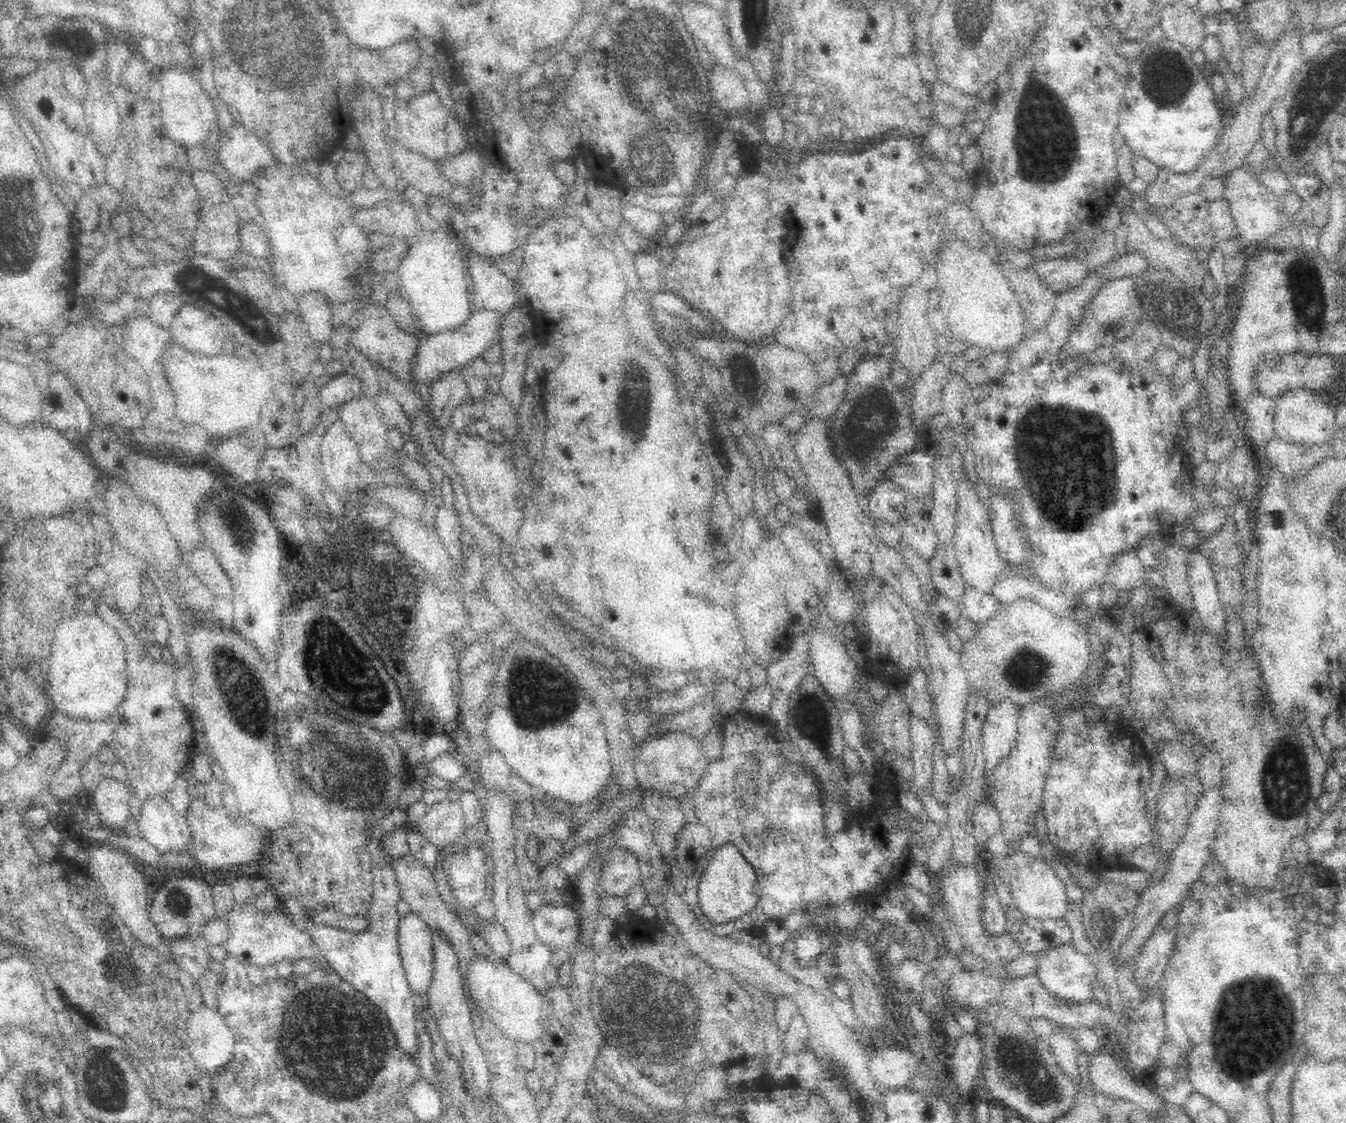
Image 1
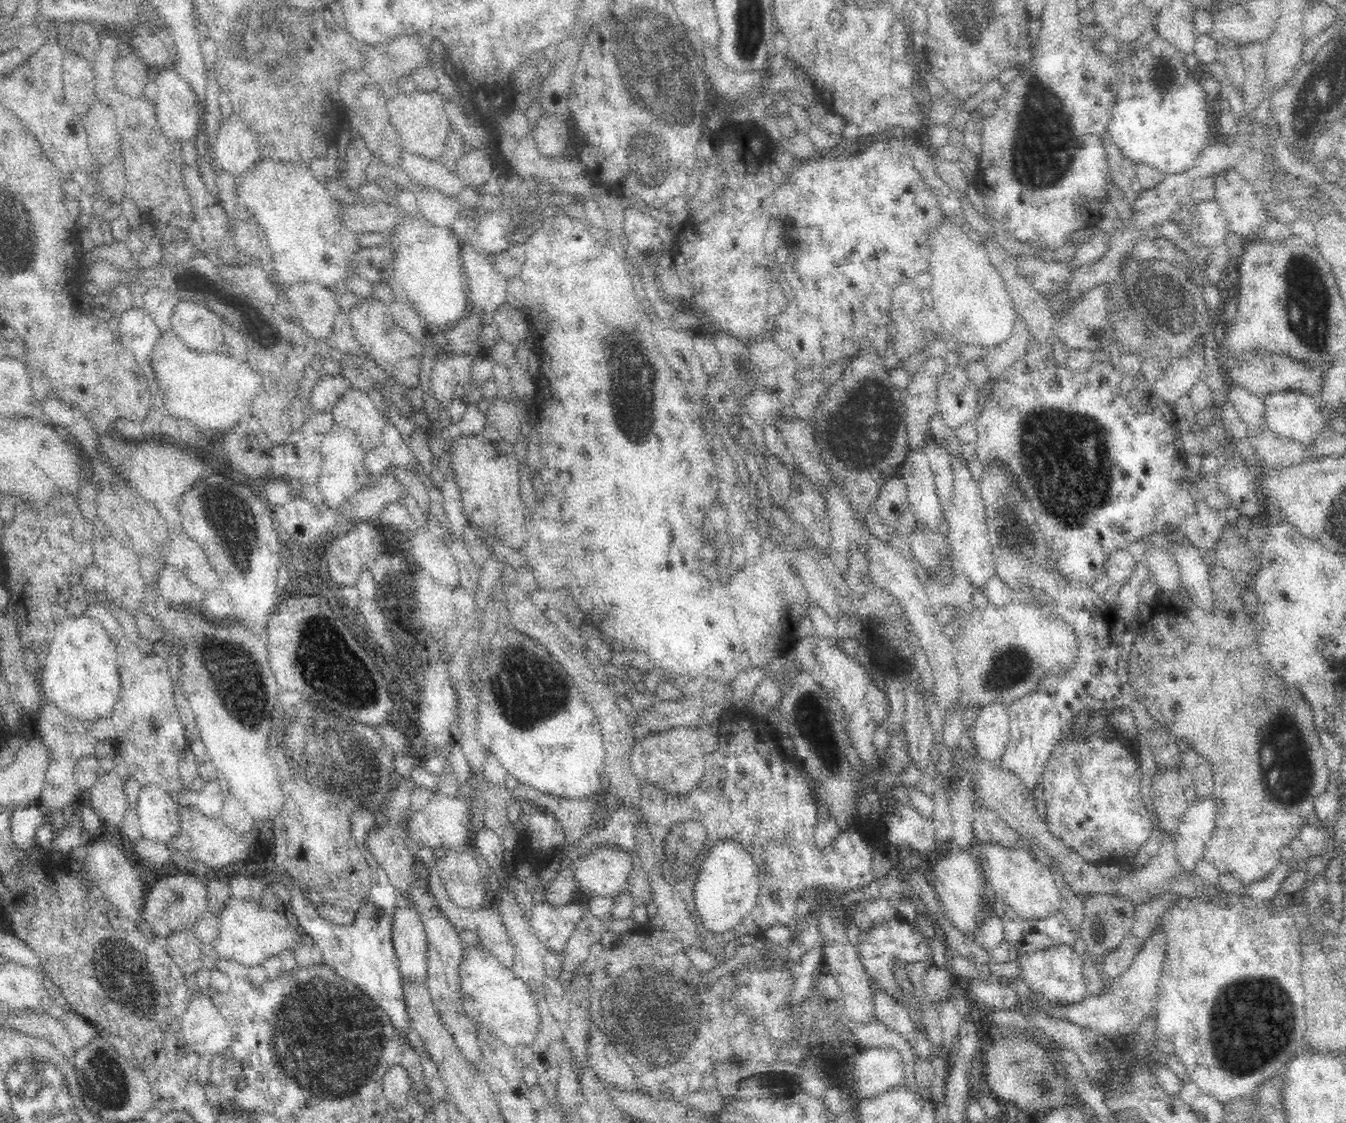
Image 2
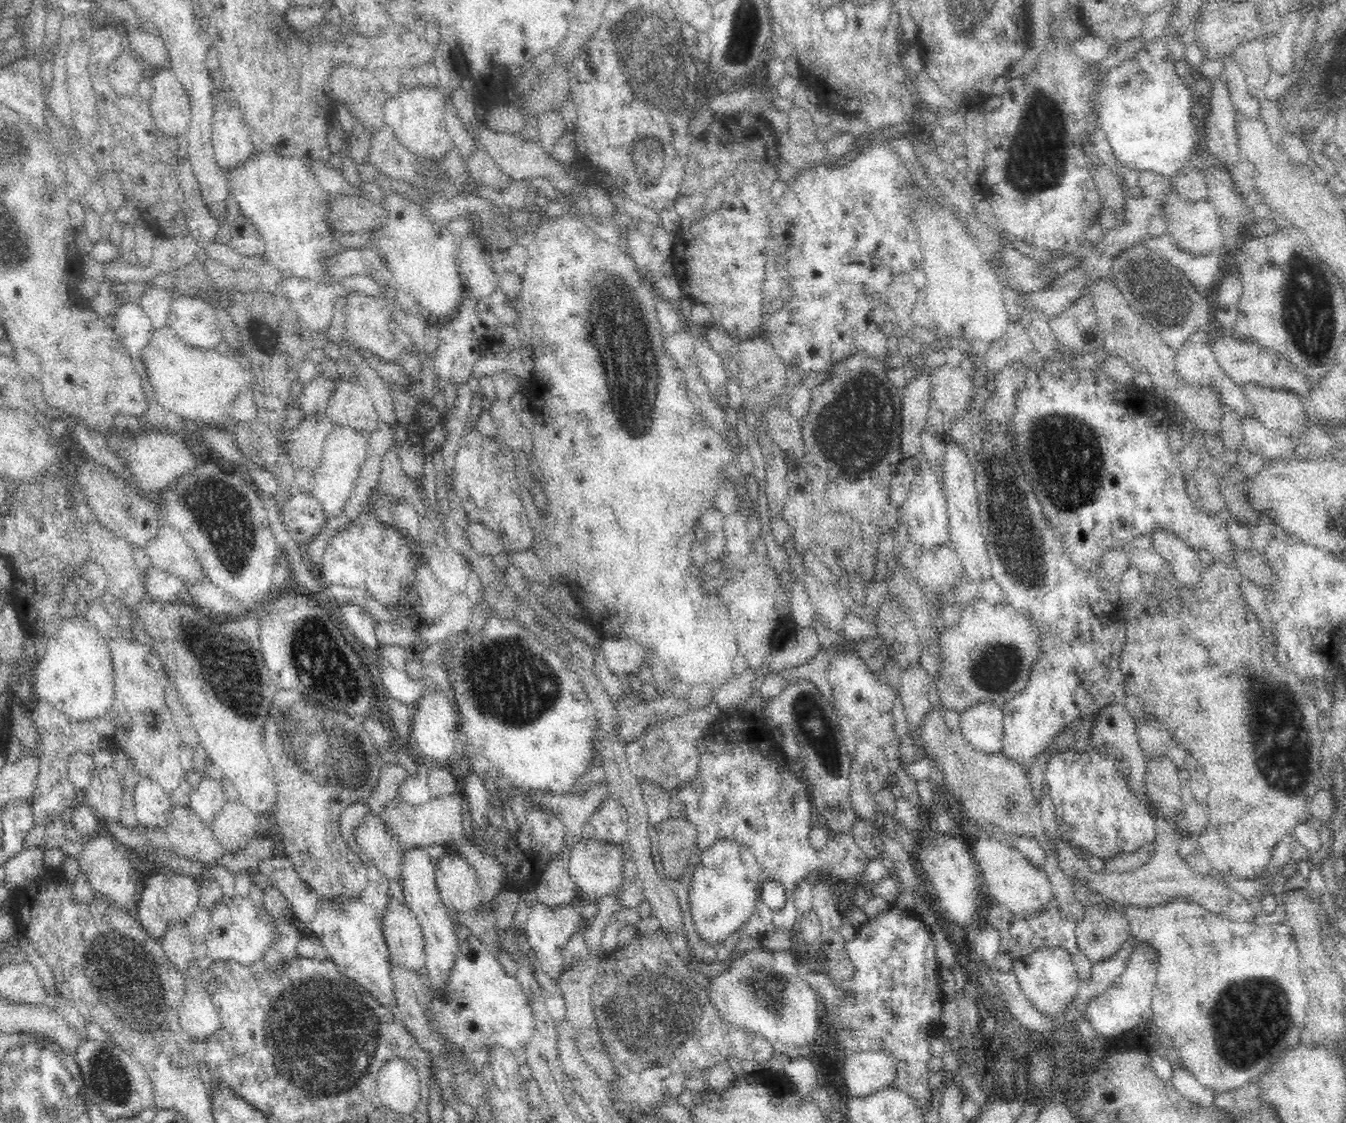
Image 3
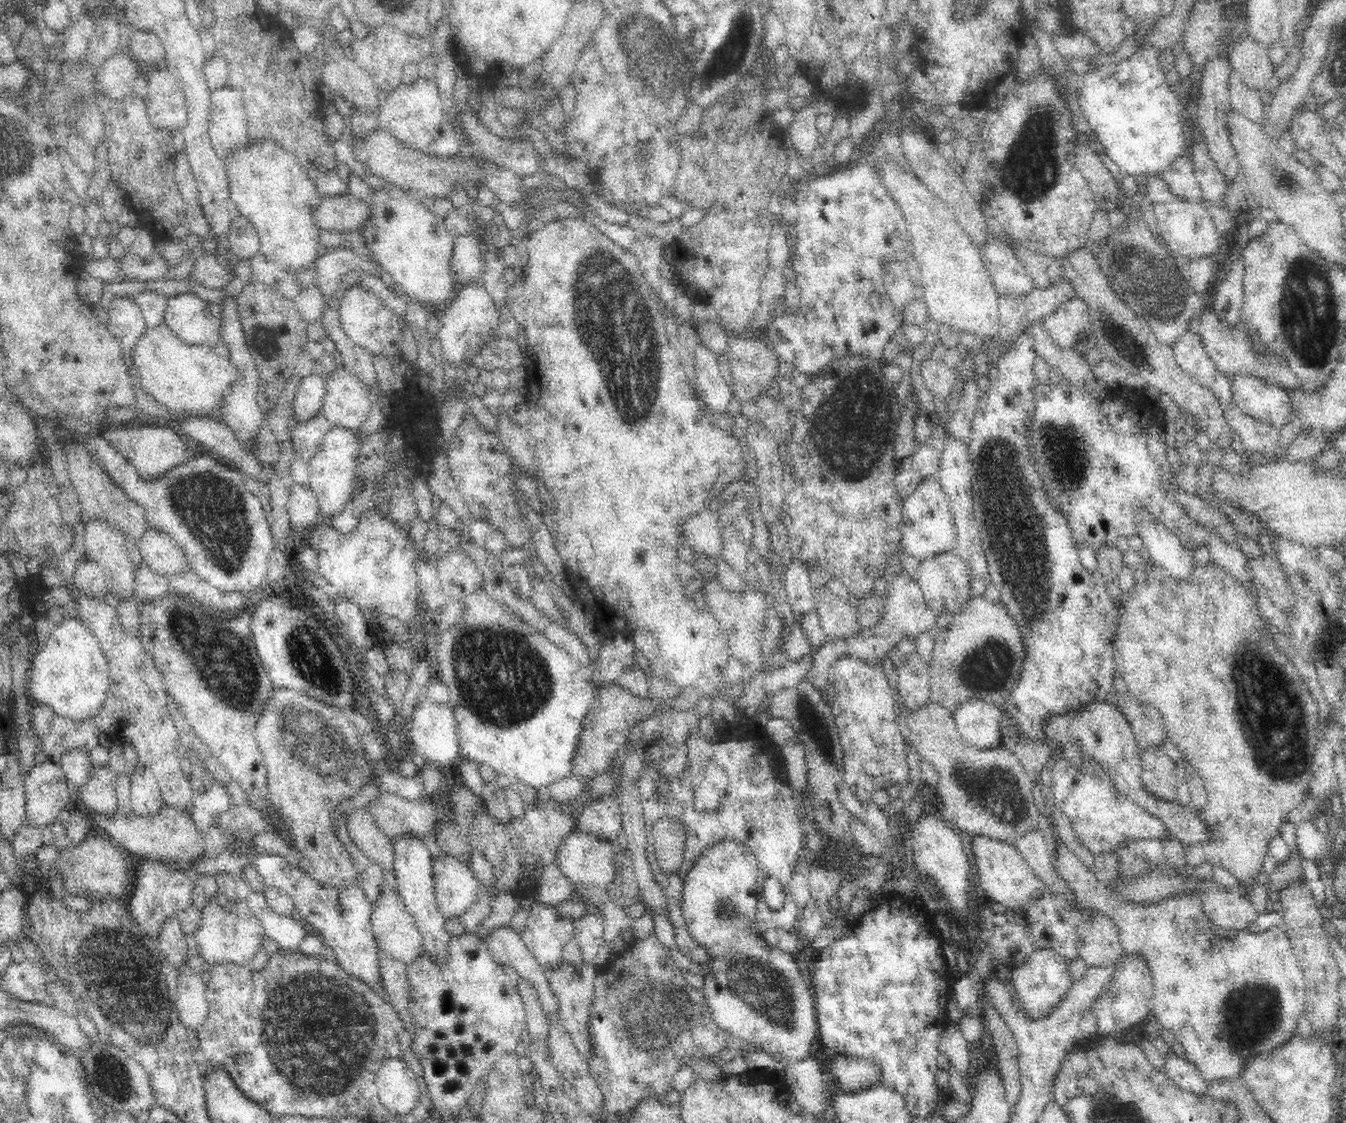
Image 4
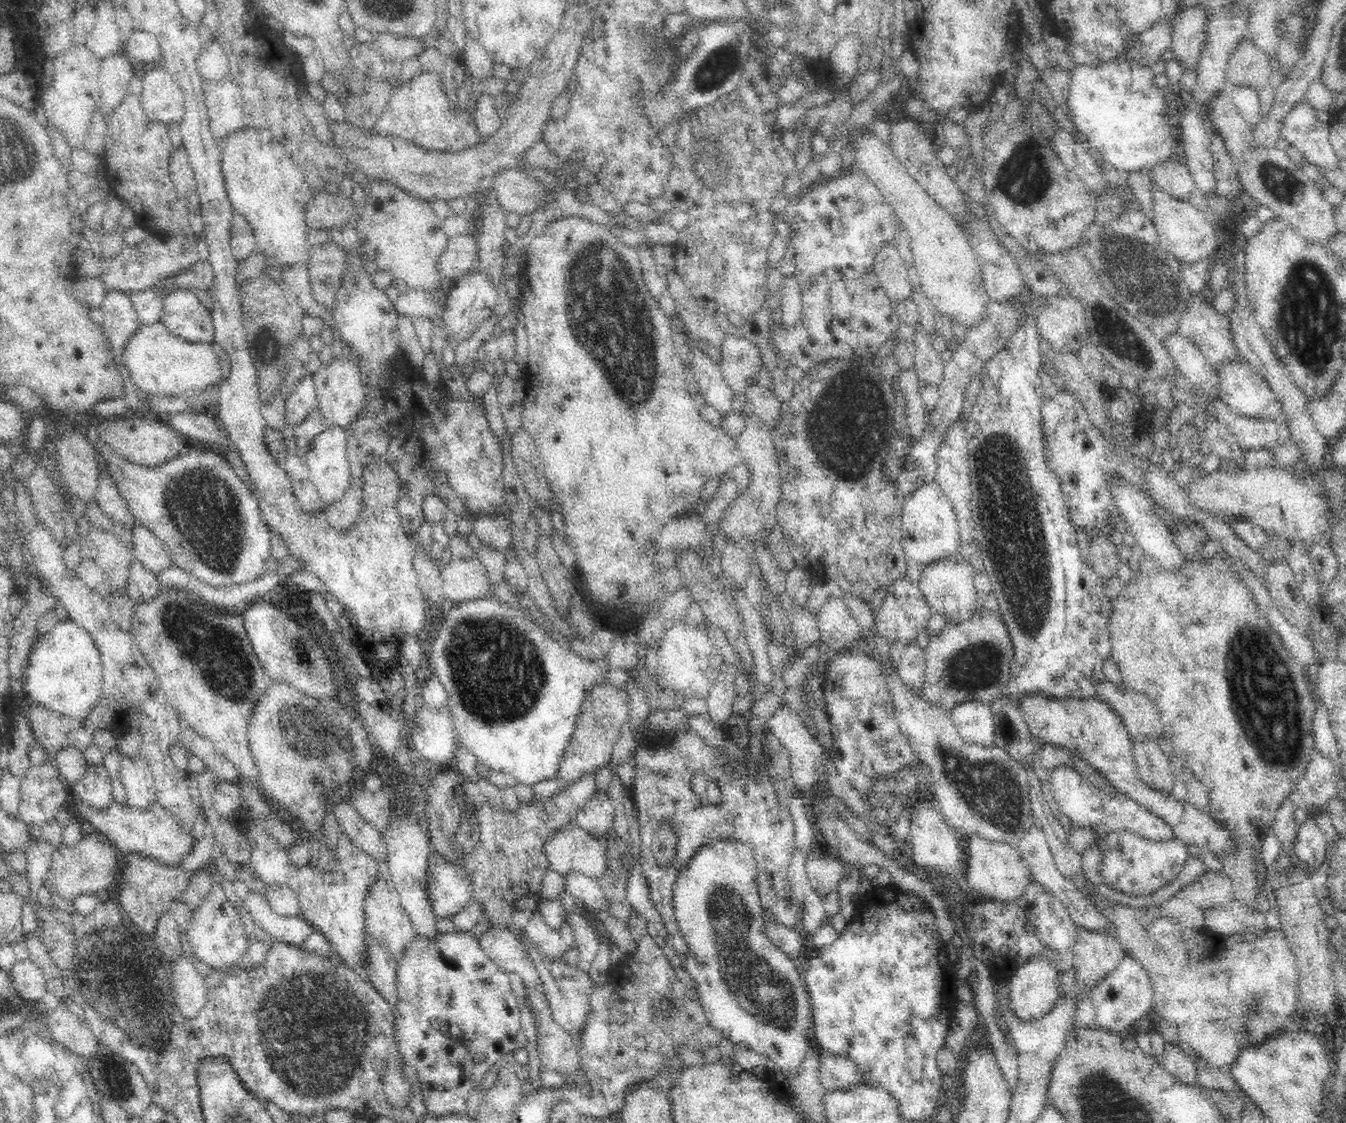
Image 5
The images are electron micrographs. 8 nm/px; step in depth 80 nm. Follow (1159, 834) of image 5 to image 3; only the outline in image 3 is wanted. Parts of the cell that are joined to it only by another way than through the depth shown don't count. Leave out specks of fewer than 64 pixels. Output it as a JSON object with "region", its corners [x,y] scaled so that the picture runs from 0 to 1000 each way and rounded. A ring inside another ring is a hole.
{"region":[[[813,662],[805,663],[804,666],[783,668],[776,679],[776,698],[779,698],[779,709],[783,716],[787,746],[790,750],[802,755],[808,762],[814,764],[828,764],[834,759],[844,759],[851,751],[856,751],[859,744],[859,728],[851,714],[845,711],[845,706],[838,701],[840,688],[834,684],[831,672],[816,669]]]}

